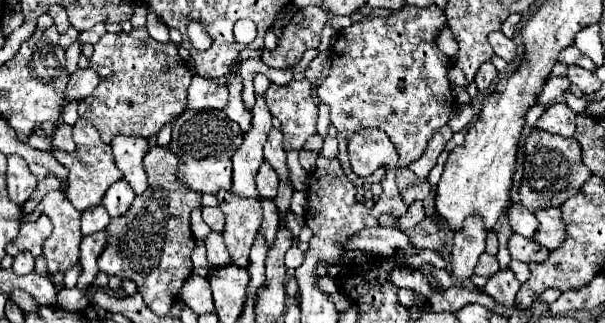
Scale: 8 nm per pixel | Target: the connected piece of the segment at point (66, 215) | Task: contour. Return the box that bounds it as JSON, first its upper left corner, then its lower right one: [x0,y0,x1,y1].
[18,190,82,274]

